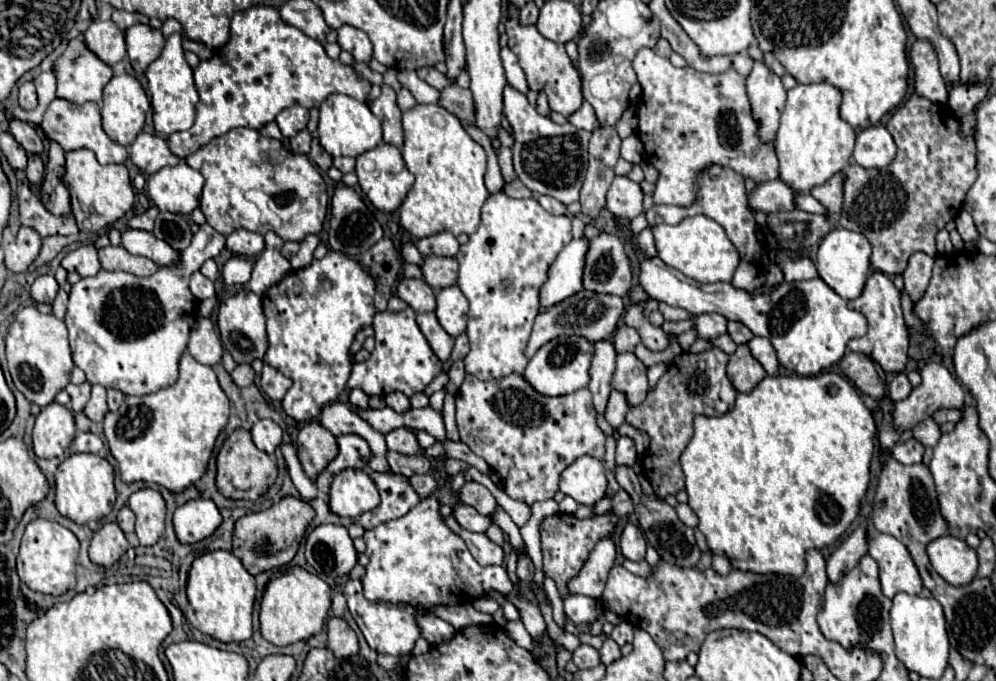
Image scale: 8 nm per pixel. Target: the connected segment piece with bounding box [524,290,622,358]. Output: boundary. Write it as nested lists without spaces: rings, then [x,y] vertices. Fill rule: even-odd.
[[[580,290],[578,294],[566,298],[566,302],[560,302],[558,306],[554,306],[554,310],[548,310],[546,314],[538,314],[532,332],[530,332],[530,340],[526,346],[526,358],[532,358],[534,352],[544,346],[546,342],[558,338],[558,336],[584,336],[590,338],[592,342],[596,340],[604,340],[608,338],[614,330],[616,330],[616,320],[618,320],[618,304],[622,304],[620,296],[612,296],[612,294],[596,294],[590,290]]]

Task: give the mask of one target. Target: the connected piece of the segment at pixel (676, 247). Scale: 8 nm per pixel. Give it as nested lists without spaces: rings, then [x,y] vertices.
[[[692,216],[684,218],[680,224],[658,224],[652,228],[654,232],[654,246],[658,252],[658,258],[662,258],[668,266],[680,270],[688,278],[694,278],[702,284],[712,282],[730,282],[740,258],[734,250],[732,242],[726,238],[726,232],[718,222],[714,222],[708,216]]]

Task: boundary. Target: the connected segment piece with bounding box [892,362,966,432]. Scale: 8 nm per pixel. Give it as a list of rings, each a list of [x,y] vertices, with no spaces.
[[[928,362],[920,370],[920,376],[922,376],[922,384],[918,388],[914,388],[908,398],[904,398],[902,402],[894,404],[892,418],[894,418],[894,424],[896,424],[896,428],[900,432],[914,428],[914,422],[920,422],[922,418],[932,416],[934,410],[940,410],[940,408],[962,408],[964,406],[964,396],[966,396],[964,394],[964,386],[948,372],[948,368],[944,368],[938,362]]]

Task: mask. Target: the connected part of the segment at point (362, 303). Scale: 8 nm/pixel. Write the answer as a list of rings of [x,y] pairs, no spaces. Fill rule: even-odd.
[[[328,250],[322,260],[314,258],[306,268],[292,270],[280,282],[272,284],[262,296],[262,306],[270,340],[262,362],[292,380],[282,400],[286,414],[296,422],[310,422],[346,386],[352,368],[348,358],[350,344],[358,330],[368,326],[376,314],[374,280],[356,260]]]

